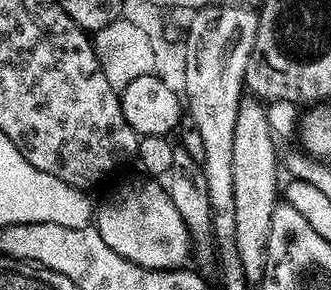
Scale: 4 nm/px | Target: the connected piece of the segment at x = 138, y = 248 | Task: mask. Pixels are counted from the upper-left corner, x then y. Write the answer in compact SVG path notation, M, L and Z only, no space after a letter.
M141 178L118 188L96 208L100 238L124 258L145 268L181 268L192 256L190 235L176 205L157 179Z

